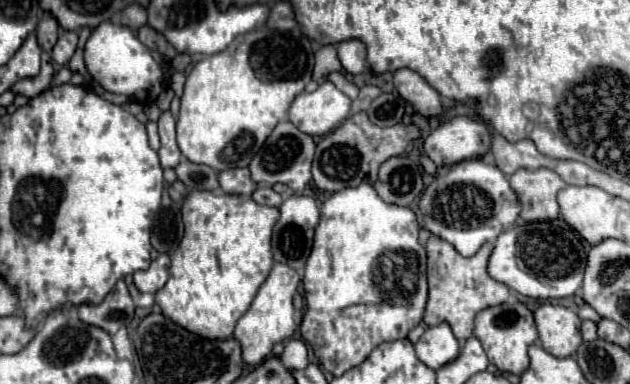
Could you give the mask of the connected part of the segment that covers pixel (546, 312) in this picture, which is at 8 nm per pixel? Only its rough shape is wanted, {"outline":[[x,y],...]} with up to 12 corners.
{"outline":[[540,304],[534,312],[542,348],[572,356],[580,318],[566,306]]}

